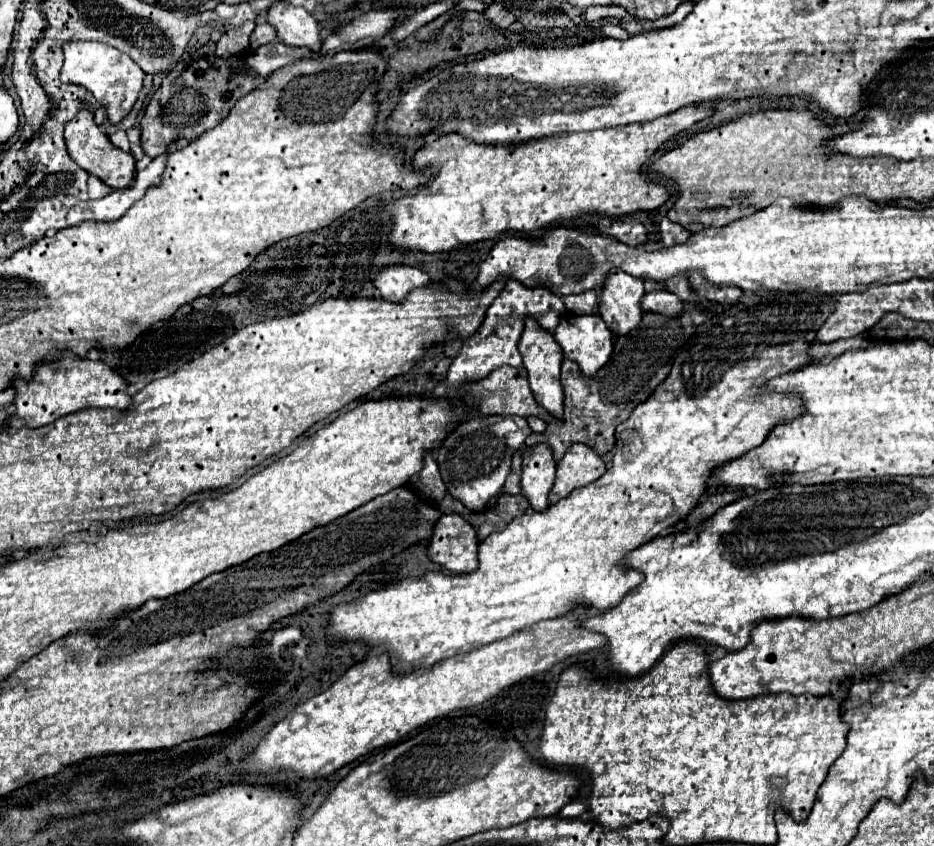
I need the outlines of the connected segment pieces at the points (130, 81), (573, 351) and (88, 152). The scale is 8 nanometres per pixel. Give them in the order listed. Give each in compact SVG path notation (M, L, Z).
M72 41L64 45L64 57L66 59L60 79L64 83L86 87L104 105L110 123L116 125L130 113L130 109L138 99L138 93L142 91L142 81L144 81L144 71L130 59L130 55L102 43Z
M592 313L592 315L564 315L564 319L560 319L558 327L554 329L554 339L564 349L564 355L580 365L584 375L594 375L610 359L612 347L614 347L612 333L608 331L606 323L602 321L602 317L598 313Z
M82 109L72 121L66 123L64 129L64 139L66 139L66 147L70 157L90 175L98 177L100 181L104 181L108 187L112 189L126 189L132 179L134 179L134 157L132 153L124 153L122 149L114 147L110 143L110 139L100 131L100 127L94 123L94 115L88 109Z

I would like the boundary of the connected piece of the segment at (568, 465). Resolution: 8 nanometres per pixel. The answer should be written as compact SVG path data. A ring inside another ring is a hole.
M582 443L572 445L566 451L564 459L558 463L556 483L548 497L550 503L554 505L554 503L558 503L558 499L564 499L574 489L600 479L604 475L604 471L606 471L606 465L596 451L592 451L590 447L586 447Z

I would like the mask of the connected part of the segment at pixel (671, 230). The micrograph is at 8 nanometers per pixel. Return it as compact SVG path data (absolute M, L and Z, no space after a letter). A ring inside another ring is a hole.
M664 219L660 223L660 235L662 235L662 243L666 247L672 247L672 245L680 245L680 243L686 243L688 237L692 235L690 229L682 227L680 223L674 223L670 219Z

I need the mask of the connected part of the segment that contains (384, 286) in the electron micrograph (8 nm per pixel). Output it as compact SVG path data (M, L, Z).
M410 265L384 267L374 279L374 287L380 291L382 299L388 299L392 303L400 303L408 295L408 291L428 285L430 277L424 271Z

